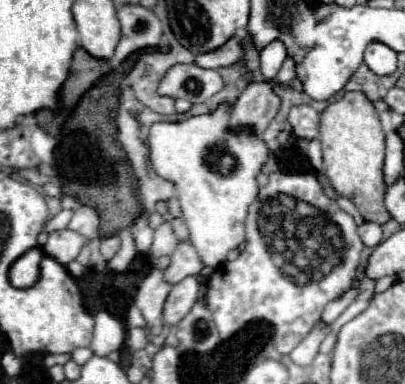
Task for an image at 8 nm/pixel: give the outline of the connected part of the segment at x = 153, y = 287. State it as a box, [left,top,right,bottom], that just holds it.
[135,268,171,334]

